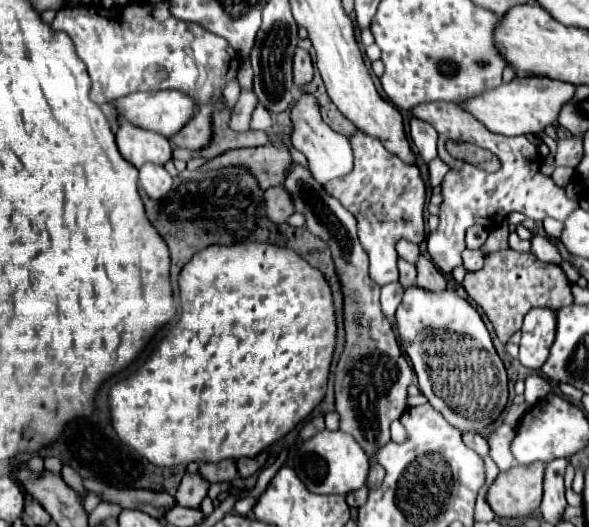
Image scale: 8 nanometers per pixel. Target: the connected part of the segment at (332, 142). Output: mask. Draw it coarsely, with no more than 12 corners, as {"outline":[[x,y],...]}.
{"outline":[[312,95],[292,107],[292,145],[328,183],[352,171],[348,137],[330,129]]}

